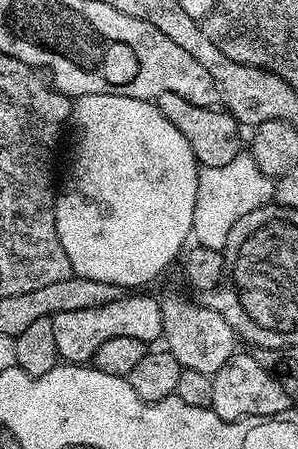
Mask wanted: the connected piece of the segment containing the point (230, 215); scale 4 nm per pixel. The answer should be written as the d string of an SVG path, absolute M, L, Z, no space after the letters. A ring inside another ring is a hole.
M240 152L226 165L202 166L198 175L197 205L194 206L192 236L202 247L222 251L229 232L247 213L274 200L274 180L264 174L248 152Z

